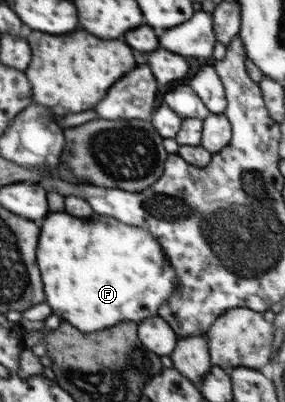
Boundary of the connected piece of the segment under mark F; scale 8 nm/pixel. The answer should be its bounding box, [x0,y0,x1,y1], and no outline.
[39,213,178,333]

